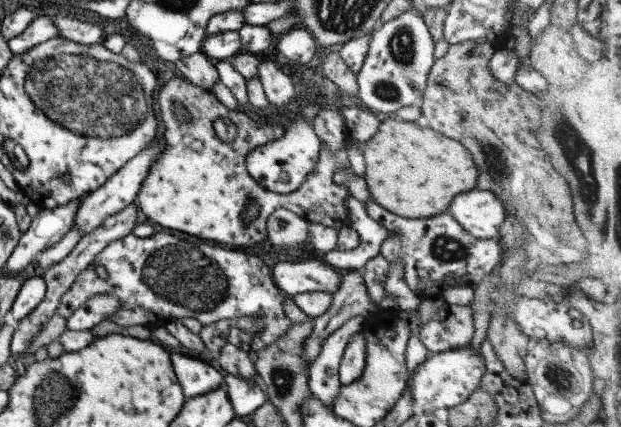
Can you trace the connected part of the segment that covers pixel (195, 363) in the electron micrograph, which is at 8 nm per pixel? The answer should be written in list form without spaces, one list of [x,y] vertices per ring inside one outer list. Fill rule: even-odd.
[[[171,355],[171,365],[185,398],[209,393],[224,383],[223,376],[204,358]]]

